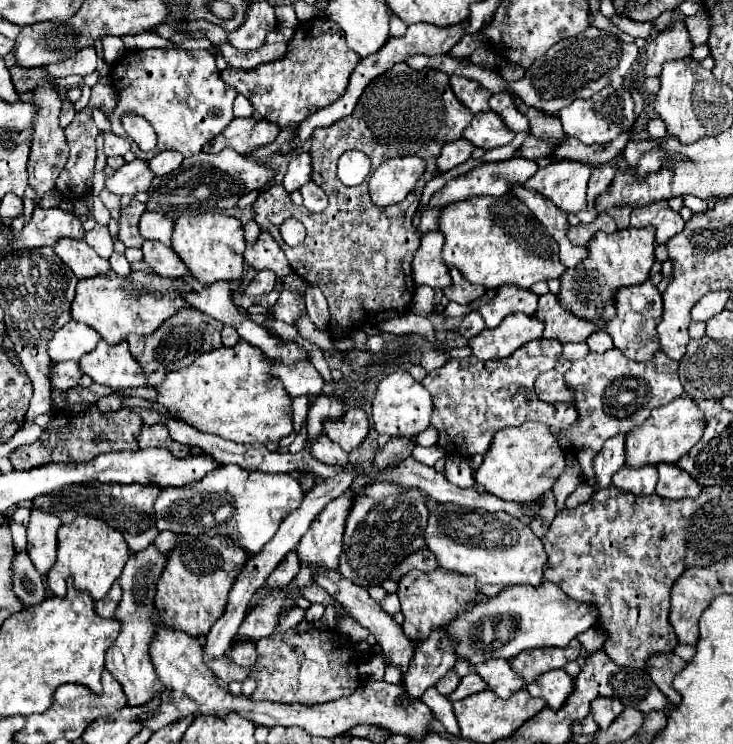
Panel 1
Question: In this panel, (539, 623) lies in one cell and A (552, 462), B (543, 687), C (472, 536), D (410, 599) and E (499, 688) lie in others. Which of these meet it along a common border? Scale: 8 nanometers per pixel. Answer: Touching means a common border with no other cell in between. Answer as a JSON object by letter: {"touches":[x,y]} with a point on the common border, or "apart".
{"A":"apart","B":"apart","C":{"touches":[527,584]},"D":{"touches":[454,618]},"E":{"touches":[491,659]}}

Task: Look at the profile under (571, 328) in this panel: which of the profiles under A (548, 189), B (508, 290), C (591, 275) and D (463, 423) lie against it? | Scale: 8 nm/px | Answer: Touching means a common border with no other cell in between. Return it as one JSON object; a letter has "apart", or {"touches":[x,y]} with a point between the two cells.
{"A":"apart","B":{"touches":[537,305]},"C":{"touches":[575,313]},"D":{"touches":[553,339]}}

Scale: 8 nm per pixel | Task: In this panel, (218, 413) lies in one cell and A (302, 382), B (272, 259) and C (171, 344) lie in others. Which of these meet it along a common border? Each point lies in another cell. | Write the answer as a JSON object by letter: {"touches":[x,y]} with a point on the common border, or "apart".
{"A":{"touches":[279,380]},"B":"apart","C":{"touches":[182,367]}}

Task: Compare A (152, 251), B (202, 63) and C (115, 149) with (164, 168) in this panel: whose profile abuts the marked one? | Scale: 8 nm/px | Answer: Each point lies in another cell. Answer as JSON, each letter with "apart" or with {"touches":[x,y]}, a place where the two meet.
{"A":"apart","B":{"touches":[168,149]},"C":"apart"}

